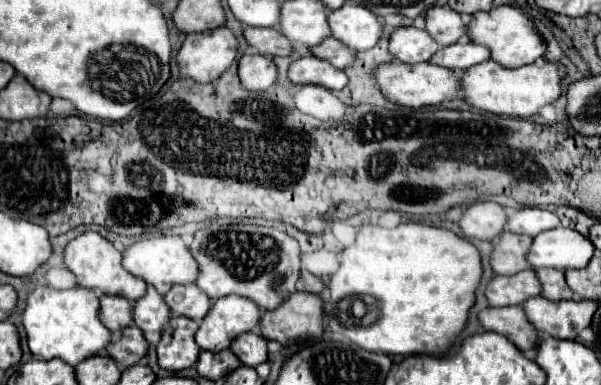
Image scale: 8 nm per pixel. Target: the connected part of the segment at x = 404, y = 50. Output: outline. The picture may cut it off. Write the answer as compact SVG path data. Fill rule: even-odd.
M402 26L396 28L390 34L390 54L406 64L416 62L428 62L432 54L438 50L438 44L428 38L426 30L418 30L414 26Z

